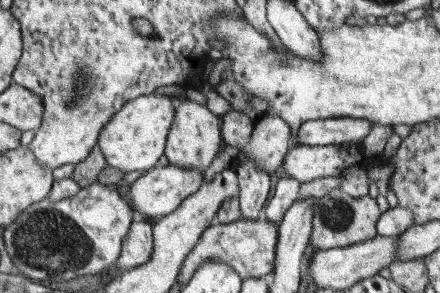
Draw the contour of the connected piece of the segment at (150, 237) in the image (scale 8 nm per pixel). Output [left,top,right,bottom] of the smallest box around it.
[115,220,154,271]

